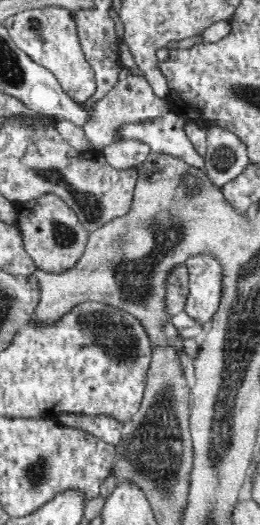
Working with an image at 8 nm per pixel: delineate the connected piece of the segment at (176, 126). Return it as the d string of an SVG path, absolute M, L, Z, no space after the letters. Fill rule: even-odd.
M166 112L148 122L122 124L116 131L124 140L139 140L154 150L172 153L186 164L203 169L205 159L196 153L196 149L184 133L184 126L181 115Z

